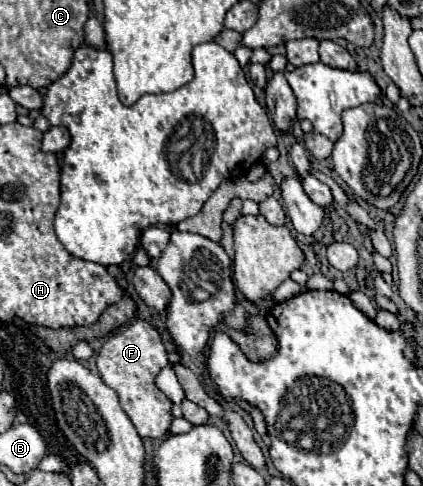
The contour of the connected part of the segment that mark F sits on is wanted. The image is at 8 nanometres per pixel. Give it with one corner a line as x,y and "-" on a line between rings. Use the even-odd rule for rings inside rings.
136,321
124,327
120,333
110,337
102,345
96,365
102,375
102,381
118,393
120,405
130,417
130,421
134,423
138,435
152,437
152,439
156,437
164,439
170,433
170,425
174,417
170,409
172,401
154,385
154,379
160,373
160,369
170,365
158,331
146,321

